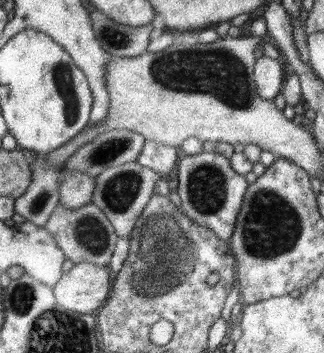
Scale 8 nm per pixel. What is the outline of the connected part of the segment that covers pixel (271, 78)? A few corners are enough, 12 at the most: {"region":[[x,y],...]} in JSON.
{"region":[[263,55],[253,73],[256,94],[273,100],[286,80],[281,60]]}

